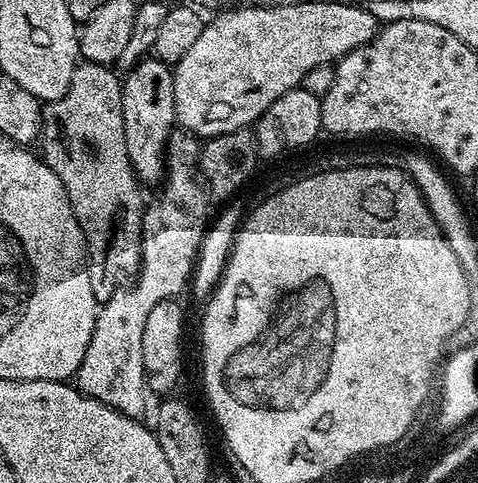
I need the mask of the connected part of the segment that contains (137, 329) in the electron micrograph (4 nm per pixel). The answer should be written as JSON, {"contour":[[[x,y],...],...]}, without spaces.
{"contour":[[[175,129],[166,142],[166,173],[158,199],[145,204],[142,212],[142,266],[132,282],[98,308],[96,329],[88,353],[80,361],[76,386],[88,397],[141,420],[146,411],[148,376],[144,365],[144,324],[160,301],[178,299],[191,282],[202,238],[208,228],[206,214],[211,200],[199,174],[199,136]]]}

